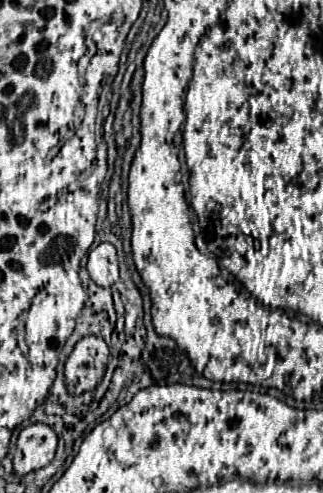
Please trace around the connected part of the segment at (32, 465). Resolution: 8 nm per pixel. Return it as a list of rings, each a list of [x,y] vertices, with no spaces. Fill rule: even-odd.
[[[35,423],[25,427],[17,439],[17,453],[13,457],[13,469],[17,475],[27,475],[35,469],[49,465],[55,457],[57,435],[49,425]]]

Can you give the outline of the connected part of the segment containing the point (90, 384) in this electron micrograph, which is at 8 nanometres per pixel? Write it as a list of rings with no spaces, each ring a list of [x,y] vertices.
[[[87,335],[77,341],[71,355],[65,361],[65,385],[67,391],[75,391],[77,395],[95,389],[105,373],[105,365],[109,359],[110,349],[103,337]]]

